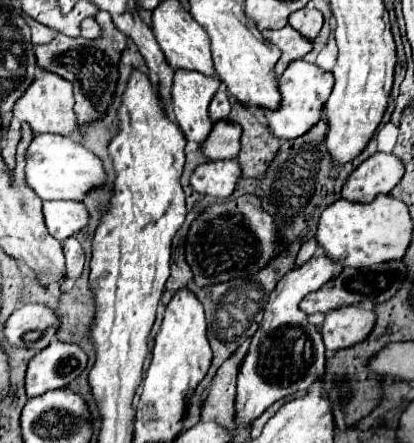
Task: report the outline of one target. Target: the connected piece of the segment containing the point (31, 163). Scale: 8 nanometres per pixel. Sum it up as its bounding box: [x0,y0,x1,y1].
[26,135,106,201]

